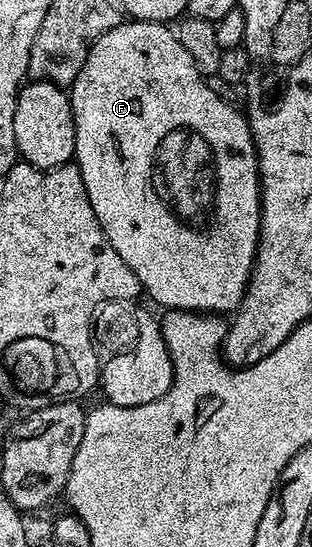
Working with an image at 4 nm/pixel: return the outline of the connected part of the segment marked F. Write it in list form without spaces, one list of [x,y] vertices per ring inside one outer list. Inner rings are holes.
[[[132,19],[118,24],[113,30],[101,34],[85,58],[85,66],[69,89],[71,113],[75,123],[74,163],[81,170],[85,182],[85,194],[89,194],[89,206],[105,230],[105,238],[121,254],[121,262],[133,270],[139,280],[139,287],[148,292],[163,310],[185,310],[204,314],[231,314],[243,301],[247,285],[251,282],[251,270],[255,267],[255,250],[259,246],[259,158],[255,151],[253,134],[247,125],[247,117],[227,100],[222,100],[208,81],[193,66],[193,58],[185,51],[185,46],[175,37],[174,31],[166,23]]]

